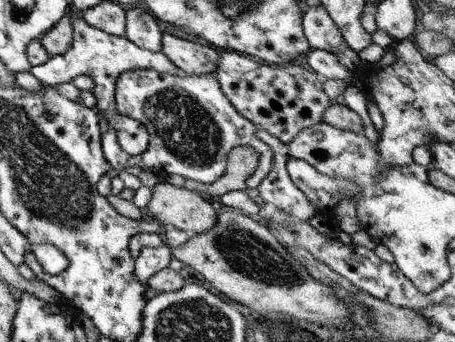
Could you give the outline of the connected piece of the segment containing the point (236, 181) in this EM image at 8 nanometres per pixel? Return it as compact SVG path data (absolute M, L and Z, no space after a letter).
M237 146L228 153L224 174L214 182L199 183L178 175L168 175L164 179L175 187L184 187L216 199L230 191L246 190L245 180L255 171L258 161L259 156L252 147Z

